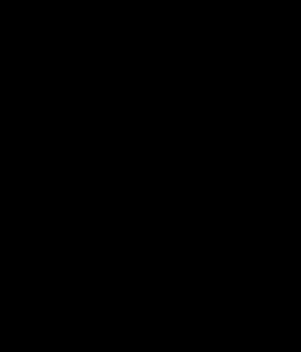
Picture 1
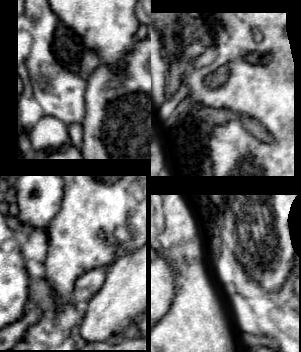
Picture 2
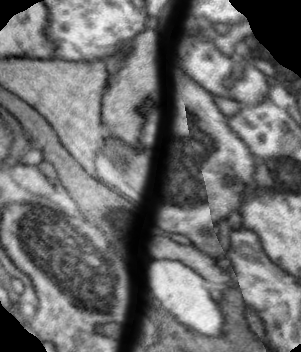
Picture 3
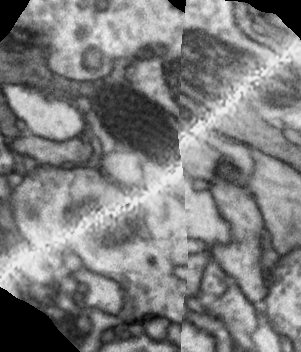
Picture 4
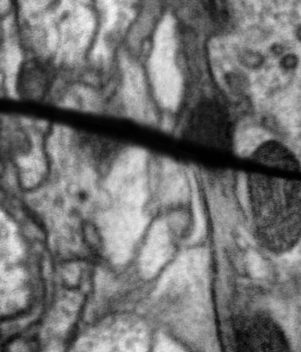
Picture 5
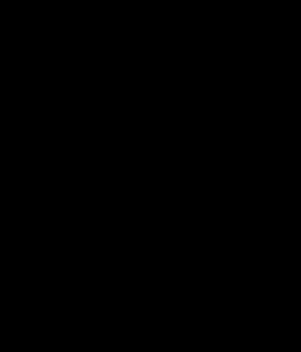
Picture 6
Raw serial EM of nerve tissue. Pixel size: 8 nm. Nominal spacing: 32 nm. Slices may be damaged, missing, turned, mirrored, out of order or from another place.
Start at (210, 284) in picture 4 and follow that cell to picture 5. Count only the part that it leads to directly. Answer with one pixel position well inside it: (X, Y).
(73, 272)

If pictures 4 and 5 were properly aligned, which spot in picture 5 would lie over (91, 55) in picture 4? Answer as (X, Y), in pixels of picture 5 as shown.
(240, 79)

